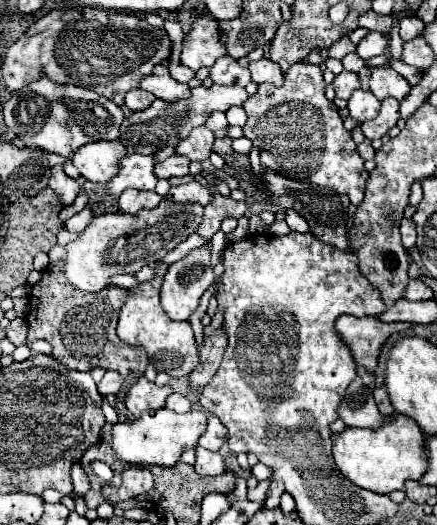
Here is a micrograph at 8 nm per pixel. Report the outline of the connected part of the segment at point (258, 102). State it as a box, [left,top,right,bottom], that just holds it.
[242,61,368,205]

